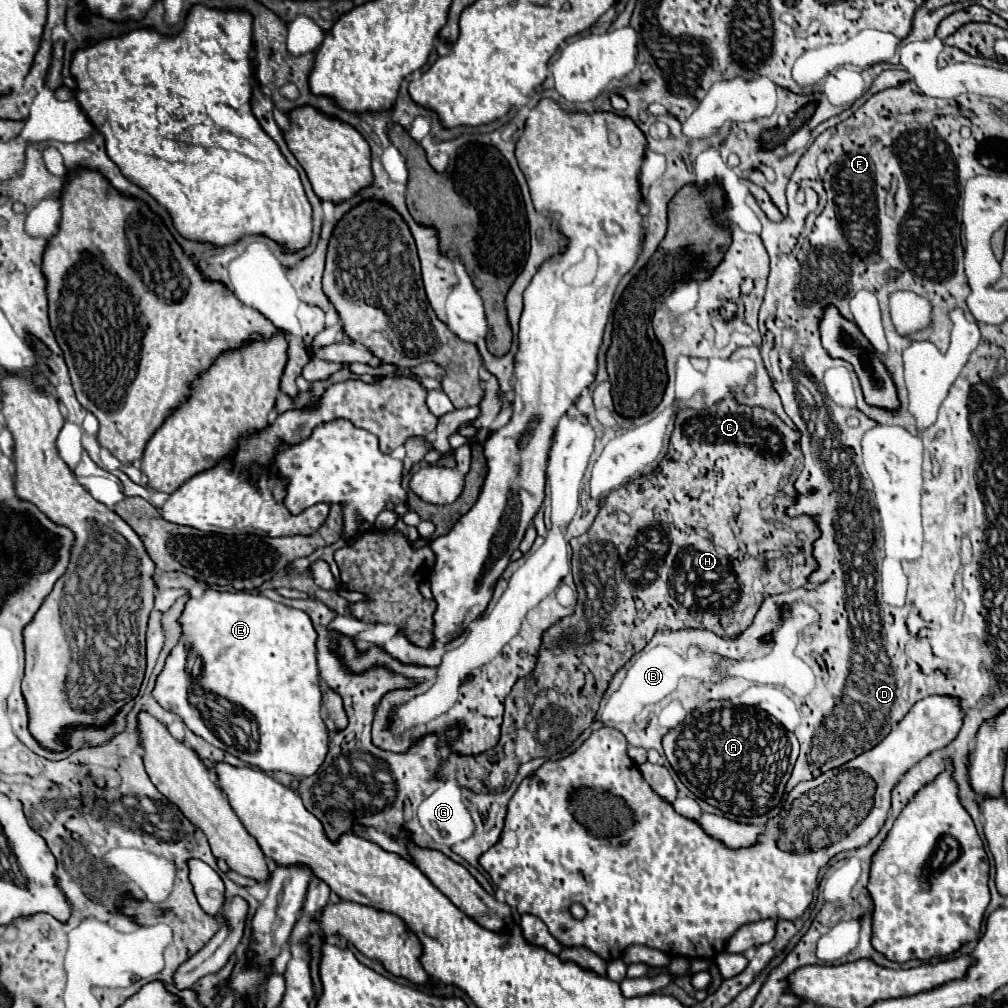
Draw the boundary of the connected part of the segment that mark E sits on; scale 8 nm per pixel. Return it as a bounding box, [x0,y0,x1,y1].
[152,588,328,778]

